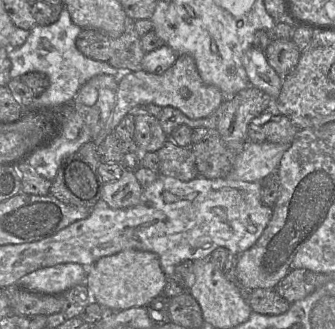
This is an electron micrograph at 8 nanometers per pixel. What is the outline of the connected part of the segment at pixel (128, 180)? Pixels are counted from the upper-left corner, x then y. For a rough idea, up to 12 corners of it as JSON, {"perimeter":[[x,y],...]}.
{"perimeter":[[135,173],[103,184],[101,199],[113,209],[140,203]]}

